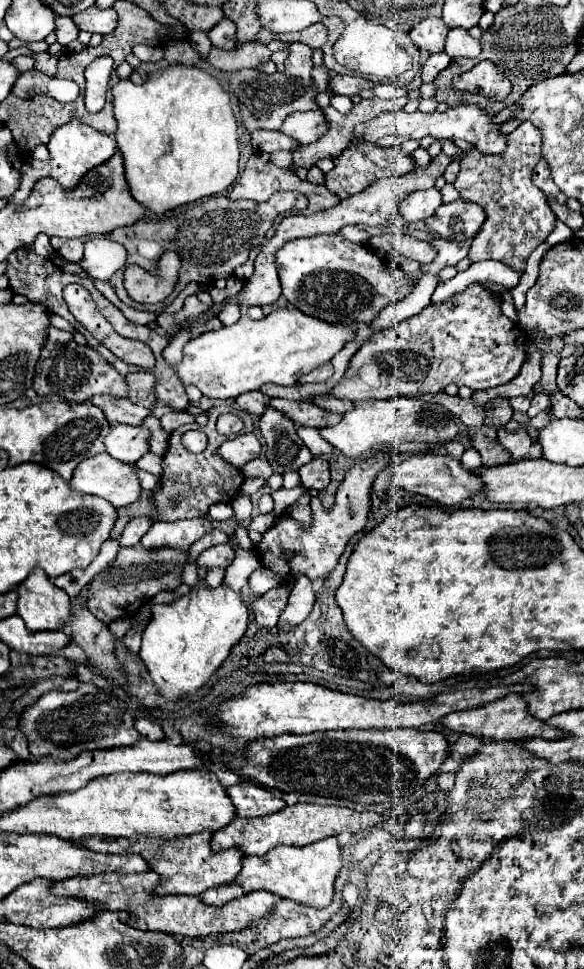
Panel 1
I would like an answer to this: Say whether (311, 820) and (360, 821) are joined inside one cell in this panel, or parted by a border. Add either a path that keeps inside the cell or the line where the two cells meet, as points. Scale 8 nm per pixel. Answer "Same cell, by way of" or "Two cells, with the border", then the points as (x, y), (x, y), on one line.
Same cell, by way of (335, 823)

